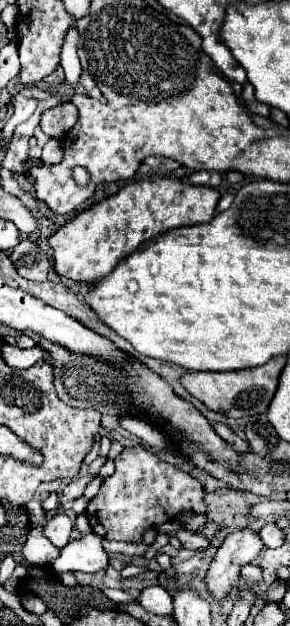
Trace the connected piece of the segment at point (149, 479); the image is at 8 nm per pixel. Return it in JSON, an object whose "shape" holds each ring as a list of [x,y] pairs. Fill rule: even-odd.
{"shape":[[[142,445],[124,449],[114,459],[114,465],[114,475],[102,481],[98,495],[88,503],[86,509],[92,531],[102,539],[134,541],[142,537],[146,527],[156,527],[164,521],[172,521],[184,509],[194,509],[196,513],[206,511],[202,503],[204,493],[200,481],[192,479],[182,469],[158,459]]]}

